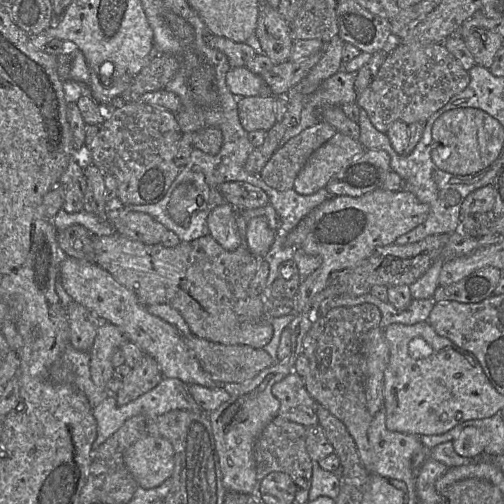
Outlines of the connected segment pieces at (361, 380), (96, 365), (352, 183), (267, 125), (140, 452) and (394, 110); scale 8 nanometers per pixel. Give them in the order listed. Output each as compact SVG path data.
M373 304L332 308L325 316L325 328L317 339L315 353L309 358L310 373L304 378L306 389L316 403L345 424L367 472L371 471L372 464L367 433L373 416L366 406L363 344L364 334L379 327L380 320L381 312Z
M100 324L90 351L91 379L100 389L106 389L108 381L113 378L114 367L111 357L125 340L123 332L114 324Z
M366 150L361 157L336 174L325 189L331 196L359 197L382 188L390 171L390 156L387 152Z
M244 96L238 101L239 120L246 132L270 130L276 124L275 96Z
M147 434L129 446L123 460L138 487L152 489L171 478L174 450L167 439Z
M391 43L376 78L358 95L357 104L367 112L373 126L386 133L394 121L407 125L426 123L454 95L463 91L469 82L469 73L442 43Z

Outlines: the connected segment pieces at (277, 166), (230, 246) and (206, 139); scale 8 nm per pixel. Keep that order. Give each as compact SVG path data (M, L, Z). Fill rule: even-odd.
M319 122L303 130L273 153L260 173L261 178L278 191L292 189L295 179L310 156L336 132L326 122Z
M229 202L211 210L207 224L211 236L224 249L234 251L241 245L237 228L237 210Z
M204 127L195 132L183 133L175 156L175 164L180 169L186 166L194 149L199 149L210 155L217 155L222 145L223 134L216 127Z

